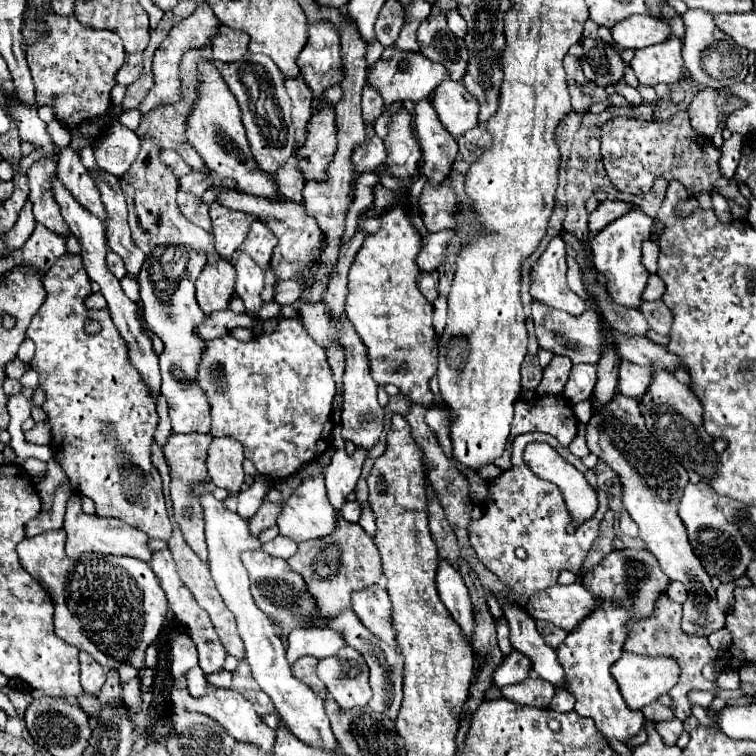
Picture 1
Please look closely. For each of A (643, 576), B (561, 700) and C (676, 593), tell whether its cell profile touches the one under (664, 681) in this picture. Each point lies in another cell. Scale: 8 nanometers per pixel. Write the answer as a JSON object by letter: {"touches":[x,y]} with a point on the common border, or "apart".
{"A":{"touches":[618,686]},"B":"apart","C":"apart"}

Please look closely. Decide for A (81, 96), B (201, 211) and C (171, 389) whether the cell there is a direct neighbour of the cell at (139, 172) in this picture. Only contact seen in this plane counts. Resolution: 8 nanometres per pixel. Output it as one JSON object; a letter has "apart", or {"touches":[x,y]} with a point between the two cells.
{"A":"apart","B":{"touches":[188,218]},"C":{"touches":[181,246]}}

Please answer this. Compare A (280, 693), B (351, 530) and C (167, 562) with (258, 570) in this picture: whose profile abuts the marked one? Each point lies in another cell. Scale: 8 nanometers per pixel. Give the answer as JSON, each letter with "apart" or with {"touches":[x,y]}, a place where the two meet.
{"A":{"touches":[249,582]},"B":{"touches":[304,586]},"C":"apart"}

